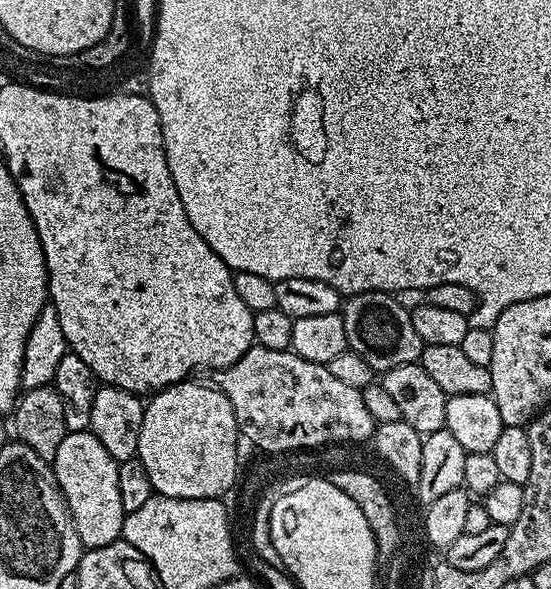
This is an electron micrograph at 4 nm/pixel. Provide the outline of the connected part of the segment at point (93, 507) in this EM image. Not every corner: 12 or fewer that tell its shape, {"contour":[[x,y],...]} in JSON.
{"contour":[[67,432],[54,477],[83,549],[122,534],[119,461]]}

